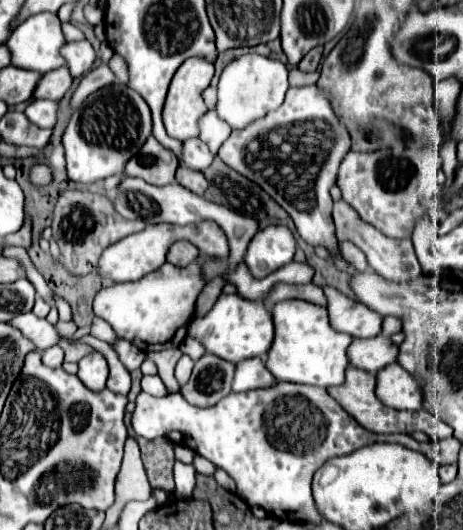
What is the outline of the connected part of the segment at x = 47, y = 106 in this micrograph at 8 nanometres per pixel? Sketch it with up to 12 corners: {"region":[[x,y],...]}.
{"region":[[34,99],[24,115],[42,129],[56,123],[56,101]]}

